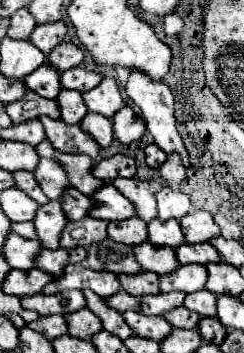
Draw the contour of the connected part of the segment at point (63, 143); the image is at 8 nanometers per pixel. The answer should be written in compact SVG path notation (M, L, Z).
M44 115L44 119L40 119L44 129L46 129L46 137L50 139L50 143L64 153L86 153L92 159L98 159L100 155L100 145L96 143L96 139L88 133L84 133L84 129L80 125L68 125L62 119L48 119Z

